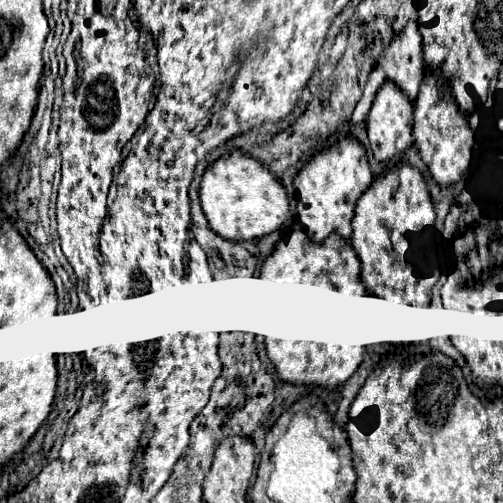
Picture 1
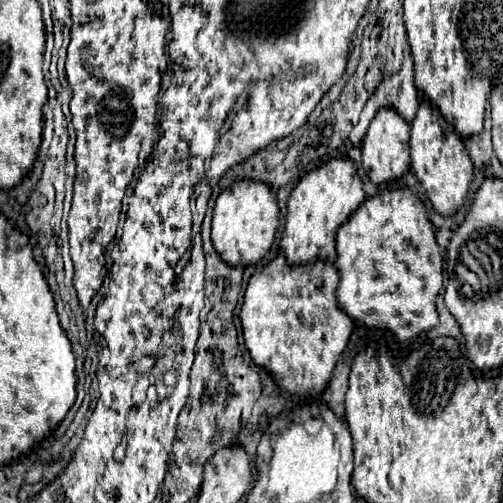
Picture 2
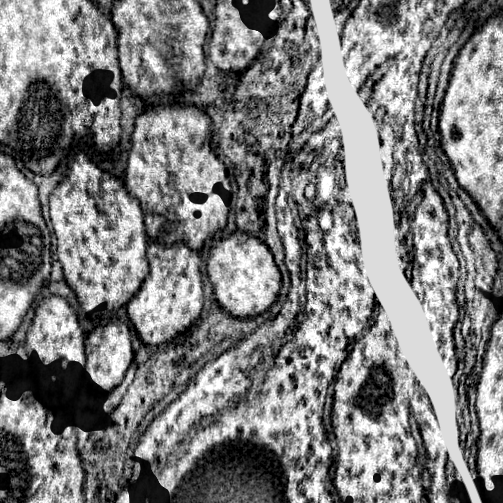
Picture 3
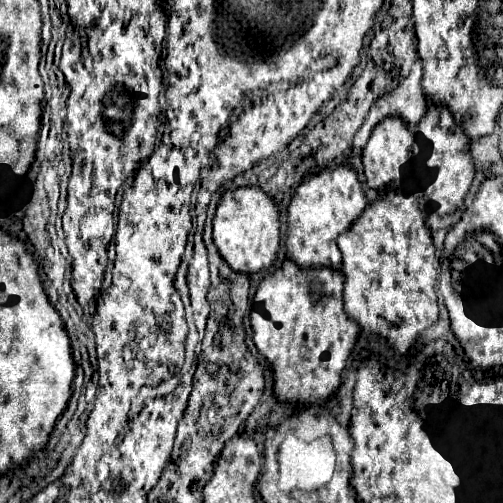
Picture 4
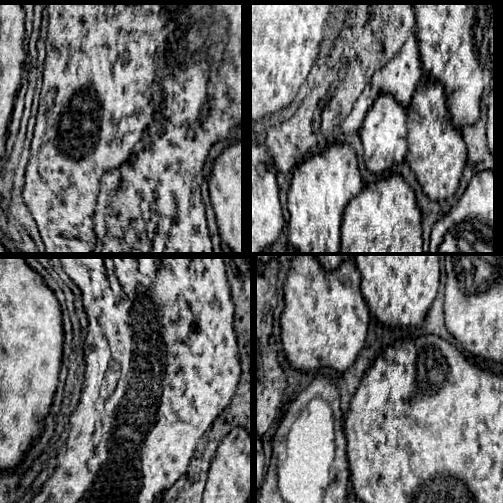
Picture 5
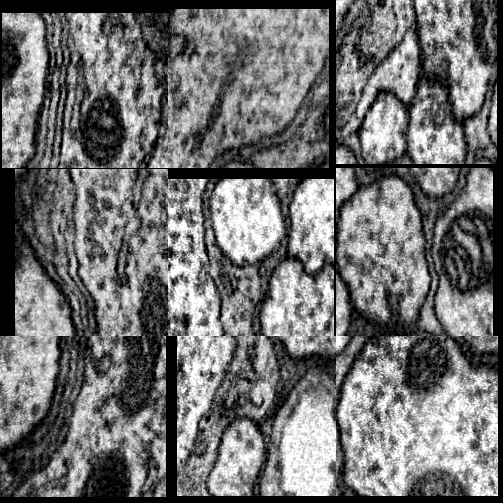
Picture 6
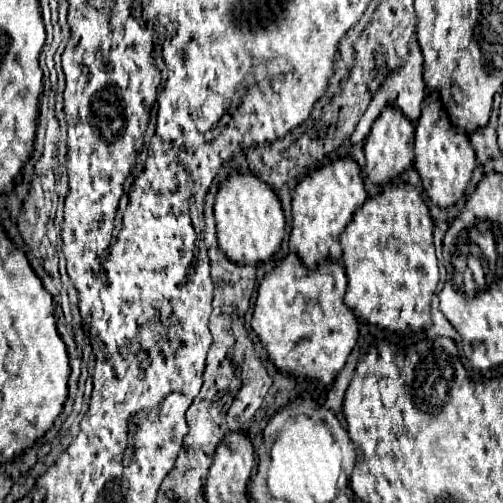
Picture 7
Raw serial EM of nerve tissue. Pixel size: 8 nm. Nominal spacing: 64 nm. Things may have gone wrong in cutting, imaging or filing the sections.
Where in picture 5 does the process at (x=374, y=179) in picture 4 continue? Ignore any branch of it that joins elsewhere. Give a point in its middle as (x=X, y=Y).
(x=384, y=133)

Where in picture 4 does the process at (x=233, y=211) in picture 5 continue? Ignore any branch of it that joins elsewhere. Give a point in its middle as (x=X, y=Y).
(x=247, y=229)

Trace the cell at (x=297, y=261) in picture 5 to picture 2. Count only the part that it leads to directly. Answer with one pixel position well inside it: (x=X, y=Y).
(x=291, y=327)

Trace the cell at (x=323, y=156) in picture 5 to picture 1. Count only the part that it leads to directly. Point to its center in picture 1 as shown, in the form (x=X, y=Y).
(x=328, y=190)

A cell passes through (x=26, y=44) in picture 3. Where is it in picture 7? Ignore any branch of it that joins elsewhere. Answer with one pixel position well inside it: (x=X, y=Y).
(x=436, y=455)

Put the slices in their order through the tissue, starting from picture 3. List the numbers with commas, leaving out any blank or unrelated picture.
3, 4, 2, 7, 1, 6, 5

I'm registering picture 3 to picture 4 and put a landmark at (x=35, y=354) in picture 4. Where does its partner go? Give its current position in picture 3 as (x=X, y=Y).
(x=479, y=134)

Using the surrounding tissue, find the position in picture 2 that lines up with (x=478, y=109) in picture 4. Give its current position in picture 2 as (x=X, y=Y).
(x=469, y=109)

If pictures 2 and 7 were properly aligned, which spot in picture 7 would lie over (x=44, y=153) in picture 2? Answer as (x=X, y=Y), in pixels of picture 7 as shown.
(x=38, y=157)

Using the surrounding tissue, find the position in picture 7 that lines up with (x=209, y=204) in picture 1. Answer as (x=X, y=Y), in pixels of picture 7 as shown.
(x=221, y=218)

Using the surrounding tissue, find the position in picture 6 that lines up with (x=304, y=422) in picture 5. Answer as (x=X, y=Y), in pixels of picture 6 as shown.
(x=306, y=409)

